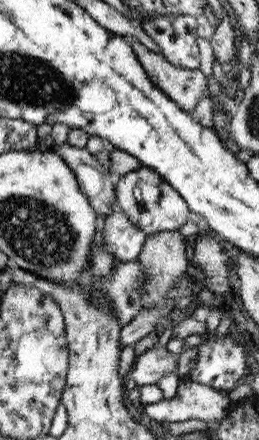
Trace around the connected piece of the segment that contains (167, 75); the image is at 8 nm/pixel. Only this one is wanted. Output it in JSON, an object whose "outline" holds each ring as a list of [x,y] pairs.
{"outline":[[[137,40],[131,43],[131,49],[151,84],[175,101],[182,111],[192,113],[195,104],[207,96],[205,79],[197,68],[187,70],[173,66]]]}

